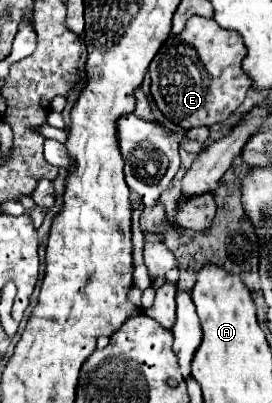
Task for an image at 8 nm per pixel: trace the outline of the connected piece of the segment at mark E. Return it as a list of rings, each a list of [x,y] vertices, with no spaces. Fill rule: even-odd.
[[[192,16],[186,28],[178,36],[170,36],[150,62],[152,98],[160,112],[184,130],[224,122],[252,86],[252,78],[242,68],[244,58],[246,46],[240,34],[220,28],[214,18]]]

